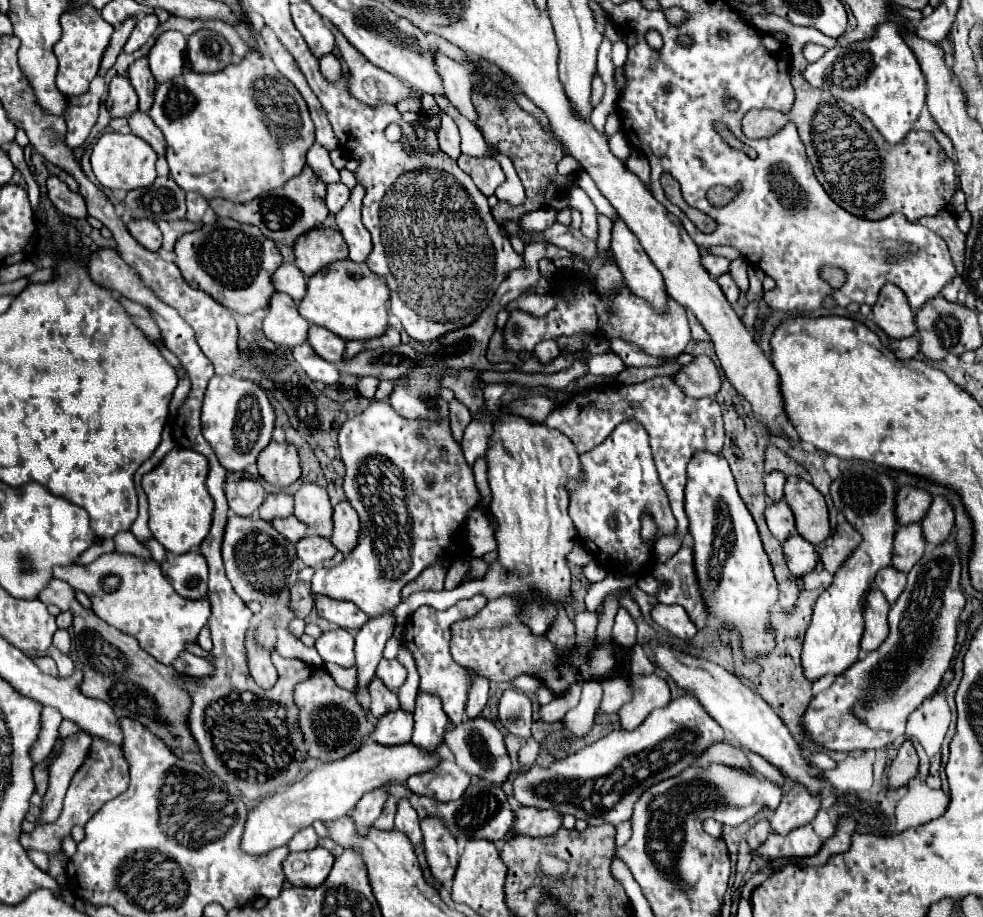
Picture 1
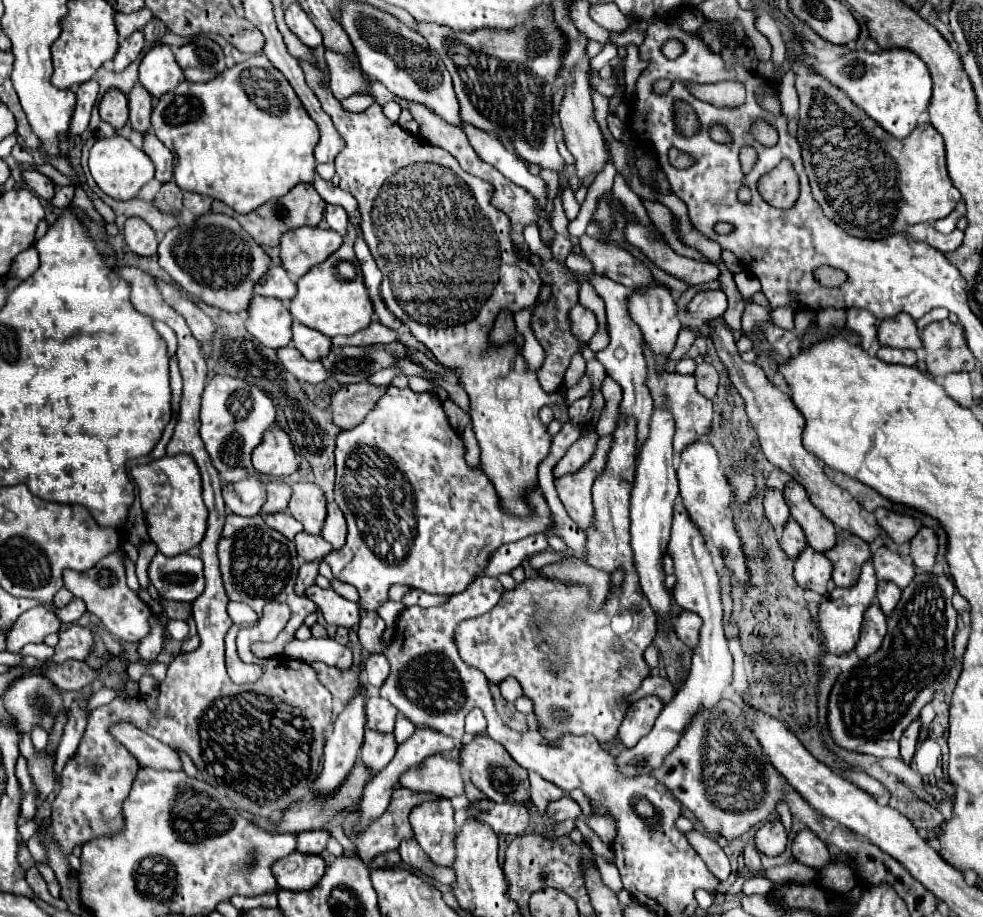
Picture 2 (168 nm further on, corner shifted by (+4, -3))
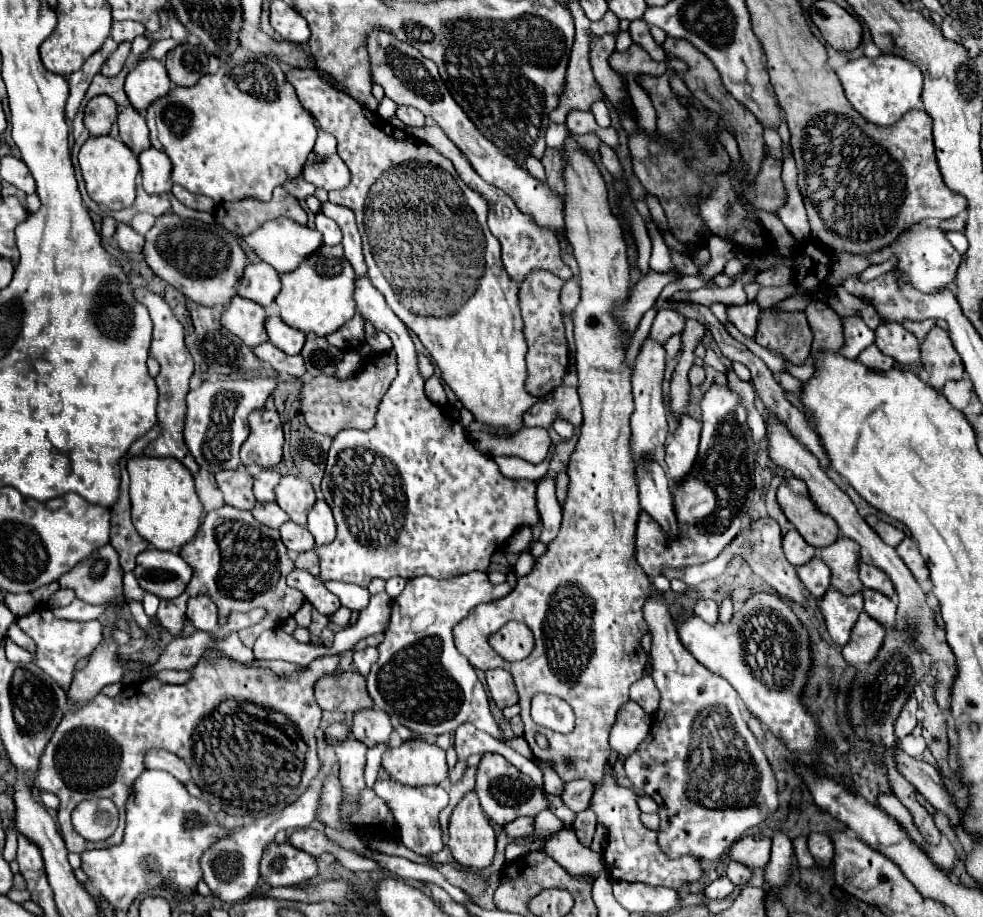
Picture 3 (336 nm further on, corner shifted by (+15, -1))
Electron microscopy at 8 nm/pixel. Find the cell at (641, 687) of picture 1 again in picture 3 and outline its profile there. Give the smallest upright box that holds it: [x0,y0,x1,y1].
[609,700,651,756]

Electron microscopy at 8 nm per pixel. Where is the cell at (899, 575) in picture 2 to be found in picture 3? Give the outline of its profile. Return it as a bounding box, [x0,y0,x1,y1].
[859,562,895,598]

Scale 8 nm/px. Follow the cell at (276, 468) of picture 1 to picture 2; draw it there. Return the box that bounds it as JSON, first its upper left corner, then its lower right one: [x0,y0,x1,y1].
[252,424,298,476]

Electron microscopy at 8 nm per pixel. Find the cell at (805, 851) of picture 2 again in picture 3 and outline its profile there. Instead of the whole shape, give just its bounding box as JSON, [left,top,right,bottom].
[807,834,833,868]

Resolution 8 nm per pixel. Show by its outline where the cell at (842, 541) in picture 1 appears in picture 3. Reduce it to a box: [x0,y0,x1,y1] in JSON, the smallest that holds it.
[821,536,863,594]

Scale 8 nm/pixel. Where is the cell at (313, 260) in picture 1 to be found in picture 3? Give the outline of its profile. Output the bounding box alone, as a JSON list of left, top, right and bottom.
[245,218,323,274]

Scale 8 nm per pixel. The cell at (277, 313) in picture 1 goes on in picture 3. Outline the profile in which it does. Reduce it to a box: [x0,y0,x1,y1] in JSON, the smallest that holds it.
[221,296,269,348]

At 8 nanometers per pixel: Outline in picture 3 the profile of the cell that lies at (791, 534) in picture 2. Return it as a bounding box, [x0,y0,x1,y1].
[783,530,815,566]

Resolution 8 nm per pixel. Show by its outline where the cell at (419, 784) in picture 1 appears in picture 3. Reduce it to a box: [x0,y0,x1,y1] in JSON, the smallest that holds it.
[383,740,449,786]

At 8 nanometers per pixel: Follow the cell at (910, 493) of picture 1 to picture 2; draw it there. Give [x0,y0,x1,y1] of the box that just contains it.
[874,508,920,546]

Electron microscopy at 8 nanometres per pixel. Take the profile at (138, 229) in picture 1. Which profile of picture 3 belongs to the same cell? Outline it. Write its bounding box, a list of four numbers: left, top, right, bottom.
[115,224,143,254]

